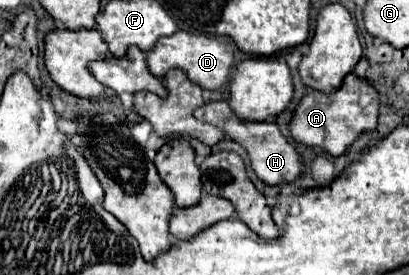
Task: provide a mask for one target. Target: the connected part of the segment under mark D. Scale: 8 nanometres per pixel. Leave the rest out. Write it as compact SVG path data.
M177 31L173 35L161 37L161 41L157 41L153 51L147 53L147 65L155 77L163 77L165 71L169 71L173 67L183 69L193 83L201 85L203 89L215 91L215 89L221 89L229 79L229 71L233 65L233 49L227 41L217 39L217 37Z

